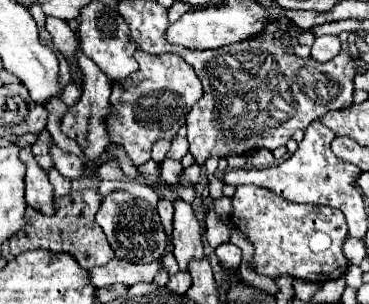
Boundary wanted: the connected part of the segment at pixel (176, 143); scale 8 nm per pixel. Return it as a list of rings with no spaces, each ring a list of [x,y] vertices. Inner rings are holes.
[[[177,135],[177,137],[173,139],[171,149],[167,151],[167,157],[169,157],[169,159],[175,159],[175,161],[181,161],[181,159],[183,159],[183,155],[187,153],[187,147],[189,147],[189,145],[187,145],[187,139]]]

